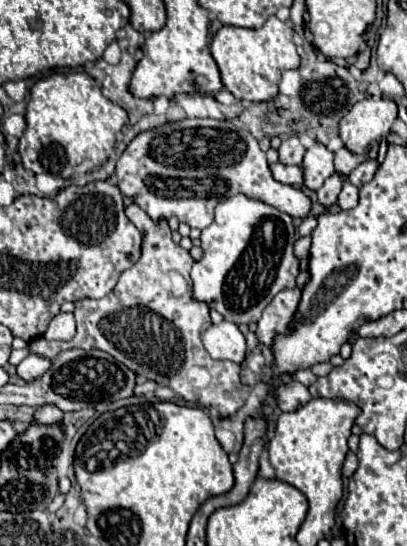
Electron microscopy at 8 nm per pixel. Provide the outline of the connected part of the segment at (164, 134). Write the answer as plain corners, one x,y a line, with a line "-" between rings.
185,118
175,124
165,124
135,136
135,140
125,148
117,162
119,190
123,196
133,198
151,218
169,218
177,216
181,222
187,222
191,228
207,228
213,220
213,208
225,200
225,196
235,196
239,192
249,198
257,198
265,204
275,206
277,210
289,214
291,218
305,218
311,210
311,200
299,188
285,186
273,180
265,152
259,148
259,142
249,130
237,128
229,120
213,118

